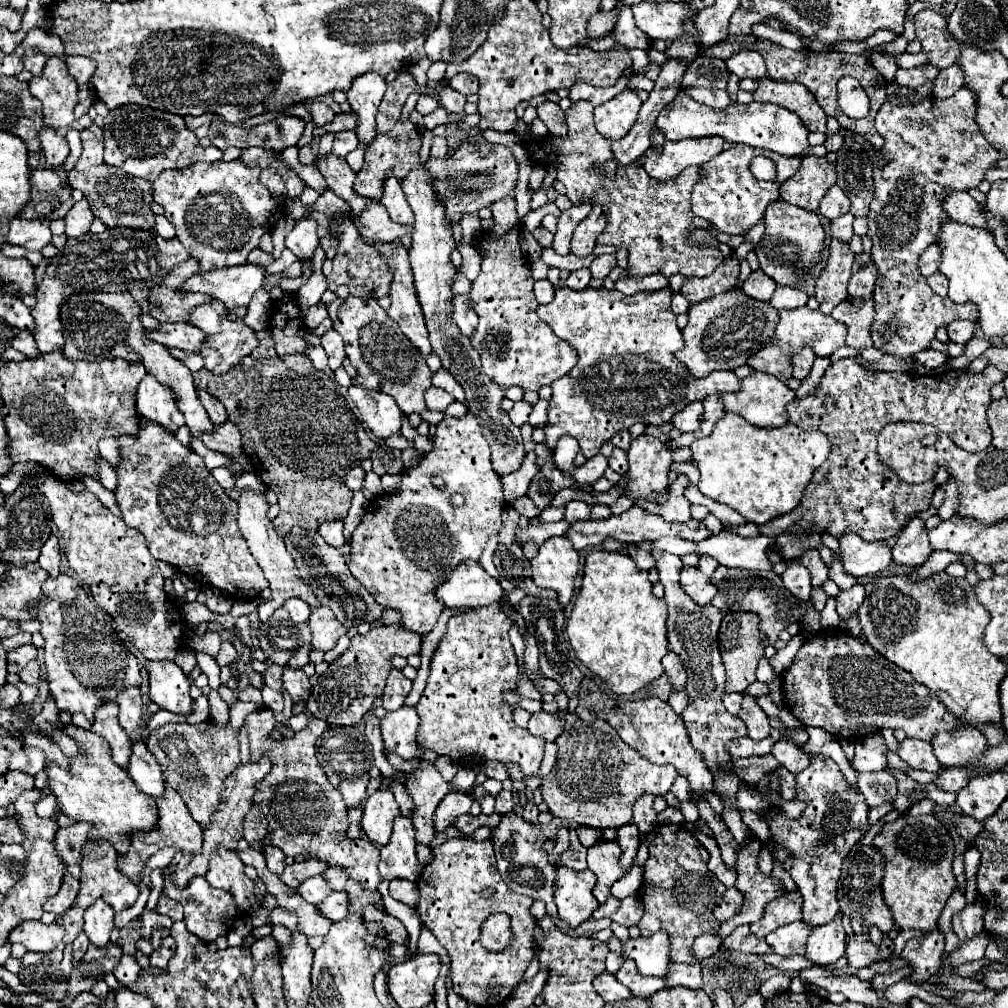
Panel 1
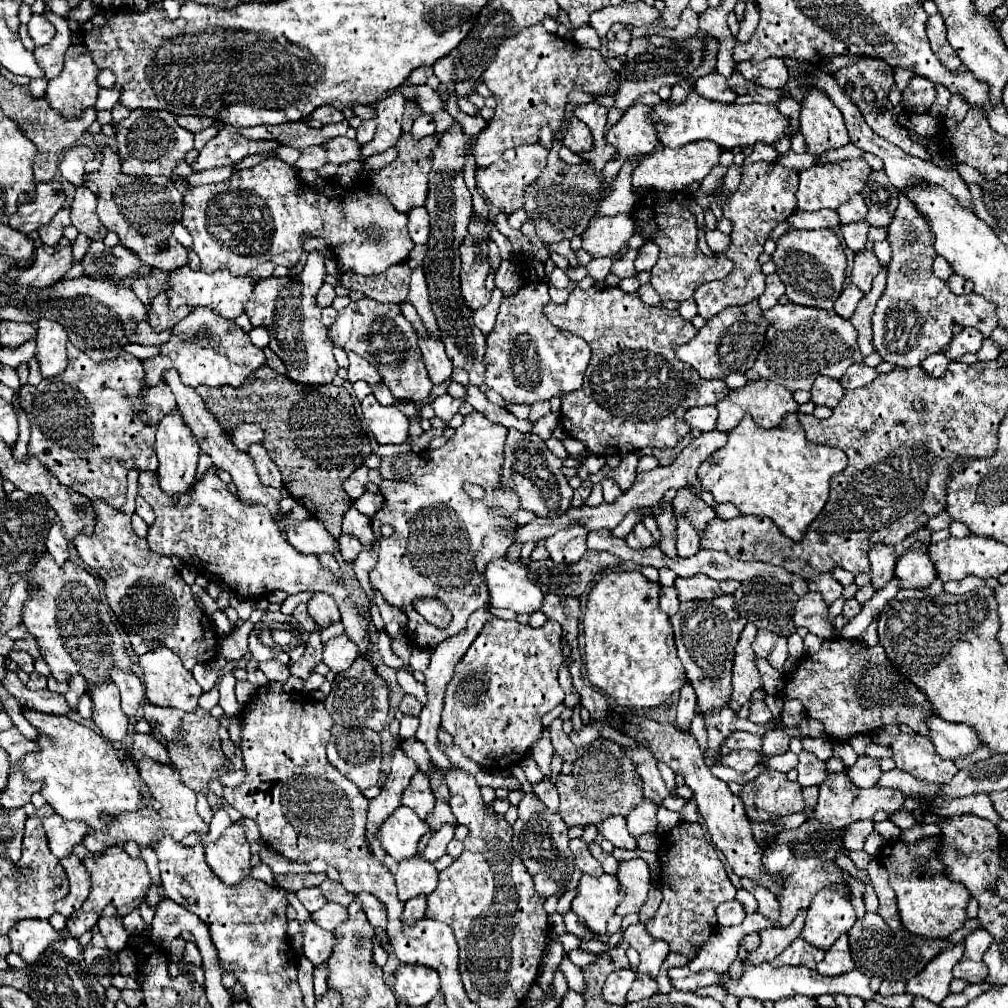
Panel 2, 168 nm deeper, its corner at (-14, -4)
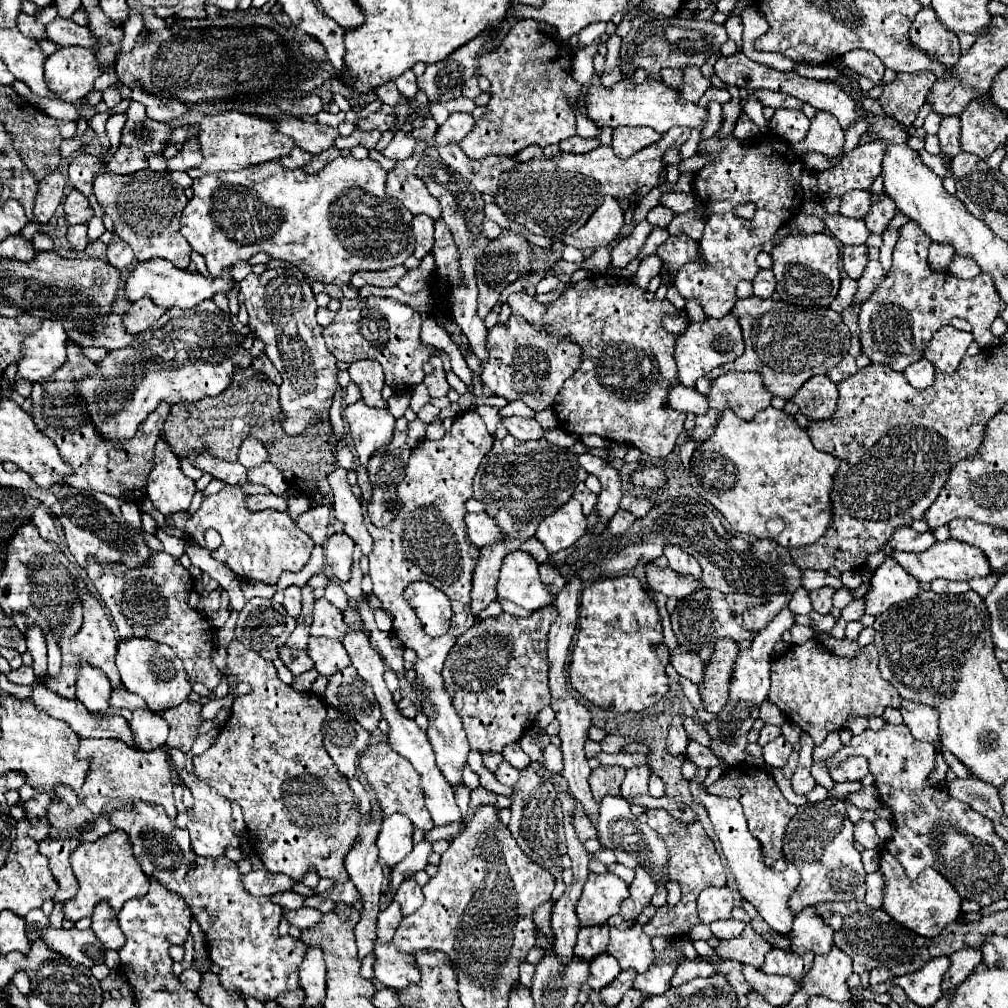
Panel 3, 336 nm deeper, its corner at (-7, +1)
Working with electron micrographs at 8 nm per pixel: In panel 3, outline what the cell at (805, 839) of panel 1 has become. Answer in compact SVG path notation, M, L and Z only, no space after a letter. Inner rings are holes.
M805 907L803 911L797 913L795 917L795 929L793 929L793 935L791 935L791 947L795 953L815 953L815 955L827 955L833 947L833 931L831 927L815 913L813 907Z

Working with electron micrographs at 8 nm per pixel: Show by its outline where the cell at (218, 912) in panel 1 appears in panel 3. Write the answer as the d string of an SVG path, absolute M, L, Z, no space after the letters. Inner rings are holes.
M137 801L135 805L127 805L127 809L115 809L109 821L129 835L135 859L145 875L155 877L161 885L167 885L167 889L179 893L187 901L207 937L211 961L221 967L219 977L227 991L235 993L235 989L241 989L259 1001L271 1001L279 993L295 991L299 987L297 967L307 953L307 945L299 939L279 935L281 907L271 903L269 897L249 895L243 889L241 873L231 859L205 859L195 855L189 845L187 829L179 829L159 805Z

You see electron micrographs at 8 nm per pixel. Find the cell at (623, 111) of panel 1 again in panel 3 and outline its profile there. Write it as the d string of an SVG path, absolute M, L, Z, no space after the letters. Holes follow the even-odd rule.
M617 127L613 131L613 151L617 157L631 157L637 151L645 149L647 145L653 145L659 141L659 133L647 127Z

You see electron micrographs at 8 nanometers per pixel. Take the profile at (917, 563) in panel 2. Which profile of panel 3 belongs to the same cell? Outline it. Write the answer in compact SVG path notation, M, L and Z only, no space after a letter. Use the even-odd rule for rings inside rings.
M887 557L871 577L871 589L865 595L865 613L877 617L893 605L915 597L917 591L919 581L905 573L893 557Z

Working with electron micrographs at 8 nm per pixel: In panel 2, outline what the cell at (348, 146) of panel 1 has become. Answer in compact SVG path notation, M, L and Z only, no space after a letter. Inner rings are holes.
M364 120L364 122L360 124L360 128L356 130L356 132L358 132L358 134L356 134L358 144L364 146L366 142L370 142L372 136L374 136L374 130L376 130L376 122L374 122L374 120Z

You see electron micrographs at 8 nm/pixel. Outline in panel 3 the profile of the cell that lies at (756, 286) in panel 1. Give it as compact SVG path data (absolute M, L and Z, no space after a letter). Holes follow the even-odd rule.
M761 269L757 273L757 277L753 279L753 293L757 297L771 297L775 291L775 279L773 279L773 271L765 271Z

